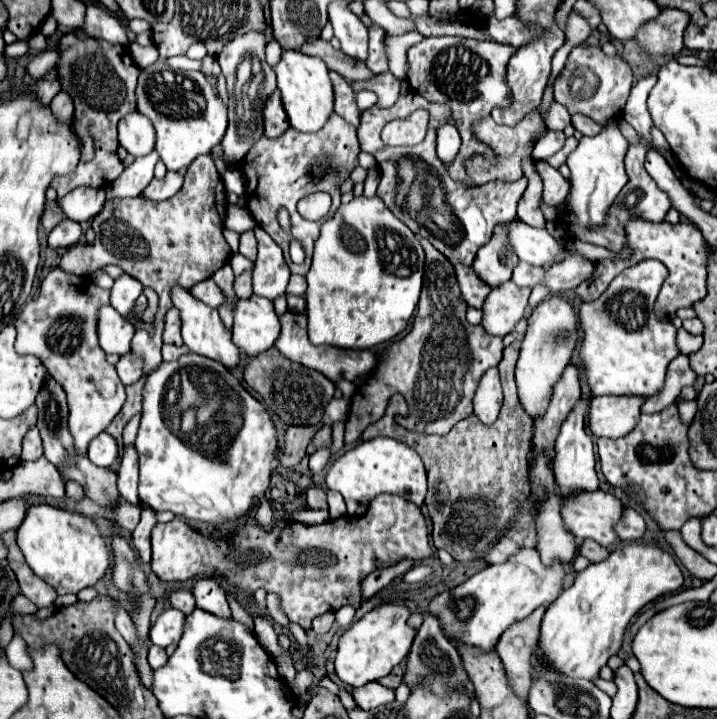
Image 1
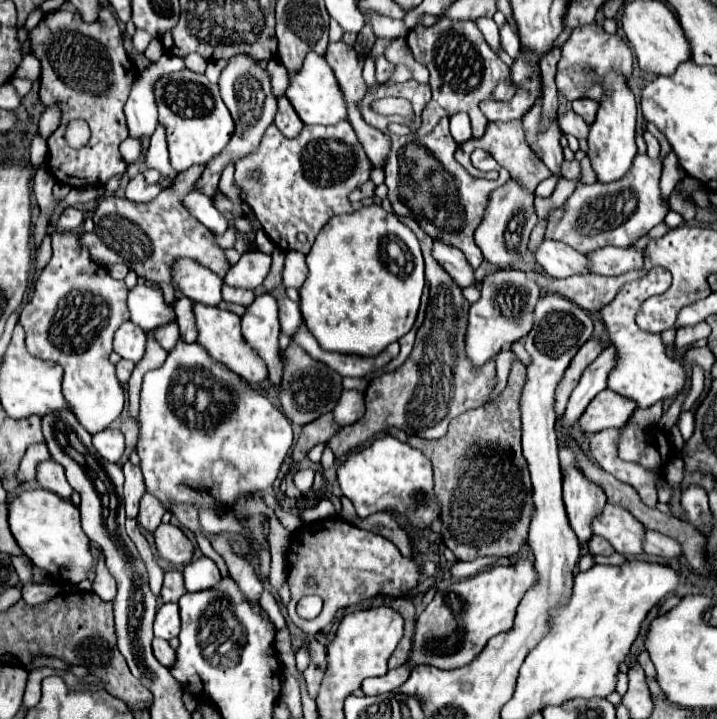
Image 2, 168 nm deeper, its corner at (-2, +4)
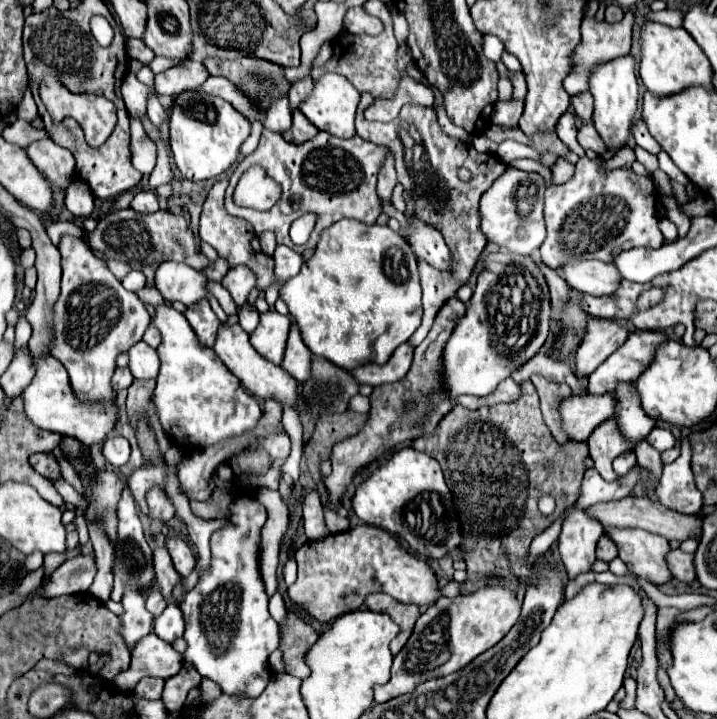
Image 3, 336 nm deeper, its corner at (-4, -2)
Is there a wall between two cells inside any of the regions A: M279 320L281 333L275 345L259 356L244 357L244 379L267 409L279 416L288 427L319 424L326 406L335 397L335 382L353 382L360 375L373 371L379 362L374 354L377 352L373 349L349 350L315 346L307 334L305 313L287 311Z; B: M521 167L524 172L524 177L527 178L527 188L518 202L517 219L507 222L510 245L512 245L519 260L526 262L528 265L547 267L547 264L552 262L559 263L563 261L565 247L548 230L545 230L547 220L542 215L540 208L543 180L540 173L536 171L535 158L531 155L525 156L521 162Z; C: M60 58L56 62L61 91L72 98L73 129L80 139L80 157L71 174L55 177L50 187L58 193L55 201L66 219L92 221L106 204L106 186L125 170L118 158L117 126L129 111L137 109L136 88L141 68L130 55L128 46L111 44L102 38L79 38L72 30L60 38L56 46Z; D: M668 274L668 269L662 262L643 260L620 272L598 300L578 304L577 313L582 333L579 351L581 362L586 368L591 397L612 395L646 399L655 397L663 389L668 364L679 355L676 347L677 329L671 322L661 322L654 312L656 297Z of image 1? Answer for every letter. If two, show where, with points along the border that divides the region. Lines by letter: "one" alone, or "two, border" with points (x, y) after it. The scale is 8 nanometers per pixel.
A: two, border (275, 345), (283, 355), (293, 361), (298, 361), (306, 366), (318, 369), (334, 383)
B: two, border (517, 219), (534, 227), (544, 228)
C: two, border (104, 188), (82, 185), (75, 187), (58, 199)
D: one

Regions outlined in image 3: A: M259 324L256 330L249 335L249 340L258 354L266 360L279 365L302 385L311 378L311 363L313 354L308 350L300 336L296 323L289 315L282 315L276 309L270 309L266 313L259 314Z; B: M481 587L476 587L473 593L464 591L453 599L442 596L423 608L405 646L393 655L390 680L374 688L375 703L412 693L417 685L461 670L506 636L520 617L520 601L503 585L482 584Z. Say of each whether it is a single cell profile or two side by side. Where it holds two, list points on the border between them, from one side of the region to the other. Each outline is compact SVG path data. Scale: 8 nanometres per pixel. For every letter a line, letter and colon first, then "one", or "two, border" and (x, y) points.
A: two, border (291, 320), (283, 357), (279, 364)
B: one

